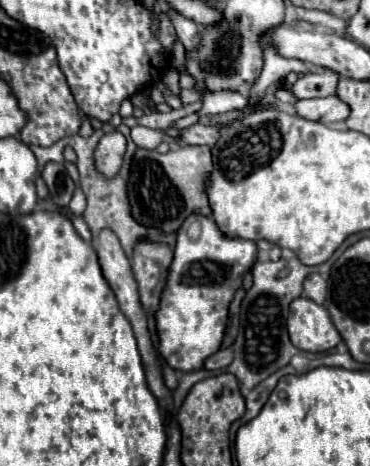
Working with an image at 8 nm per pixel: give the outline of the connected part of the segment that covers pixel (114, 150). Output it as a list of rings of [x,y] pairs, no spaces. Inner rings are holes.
[[[113,130],[111,134],[105,134],[95,150],[95,164],[99,172],[103,172],[105,176],[115,176],[115,172],[119,172],[121,168],[125,148],[125,136],[121,132]]]

